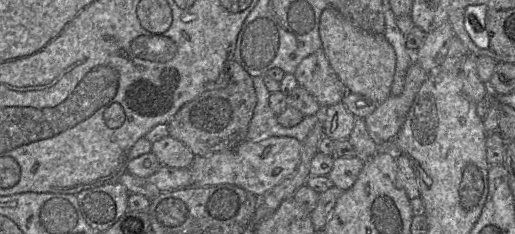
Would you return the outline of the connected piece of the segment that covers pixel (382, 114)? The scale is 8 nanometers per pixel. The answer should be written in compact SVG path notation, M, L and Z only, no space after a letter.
M413 61L407 70L402 93L398 96L390 95L365 117L369 135L378 147L385 146L399 133L420 87L428 76L429 72Z

